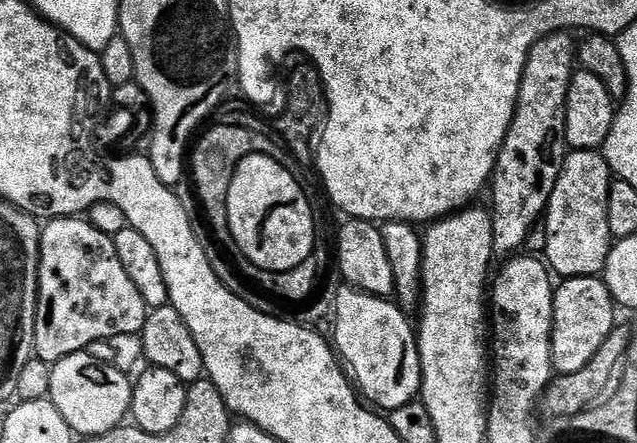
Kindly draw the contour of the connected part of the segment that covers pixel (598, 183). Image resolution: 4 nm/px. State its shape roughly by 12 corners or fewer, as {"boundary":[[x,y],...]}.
{"boundary":[[575,149],[549,201],[556,276],[598,276],[613,242],[613,176],[598,150]]}

